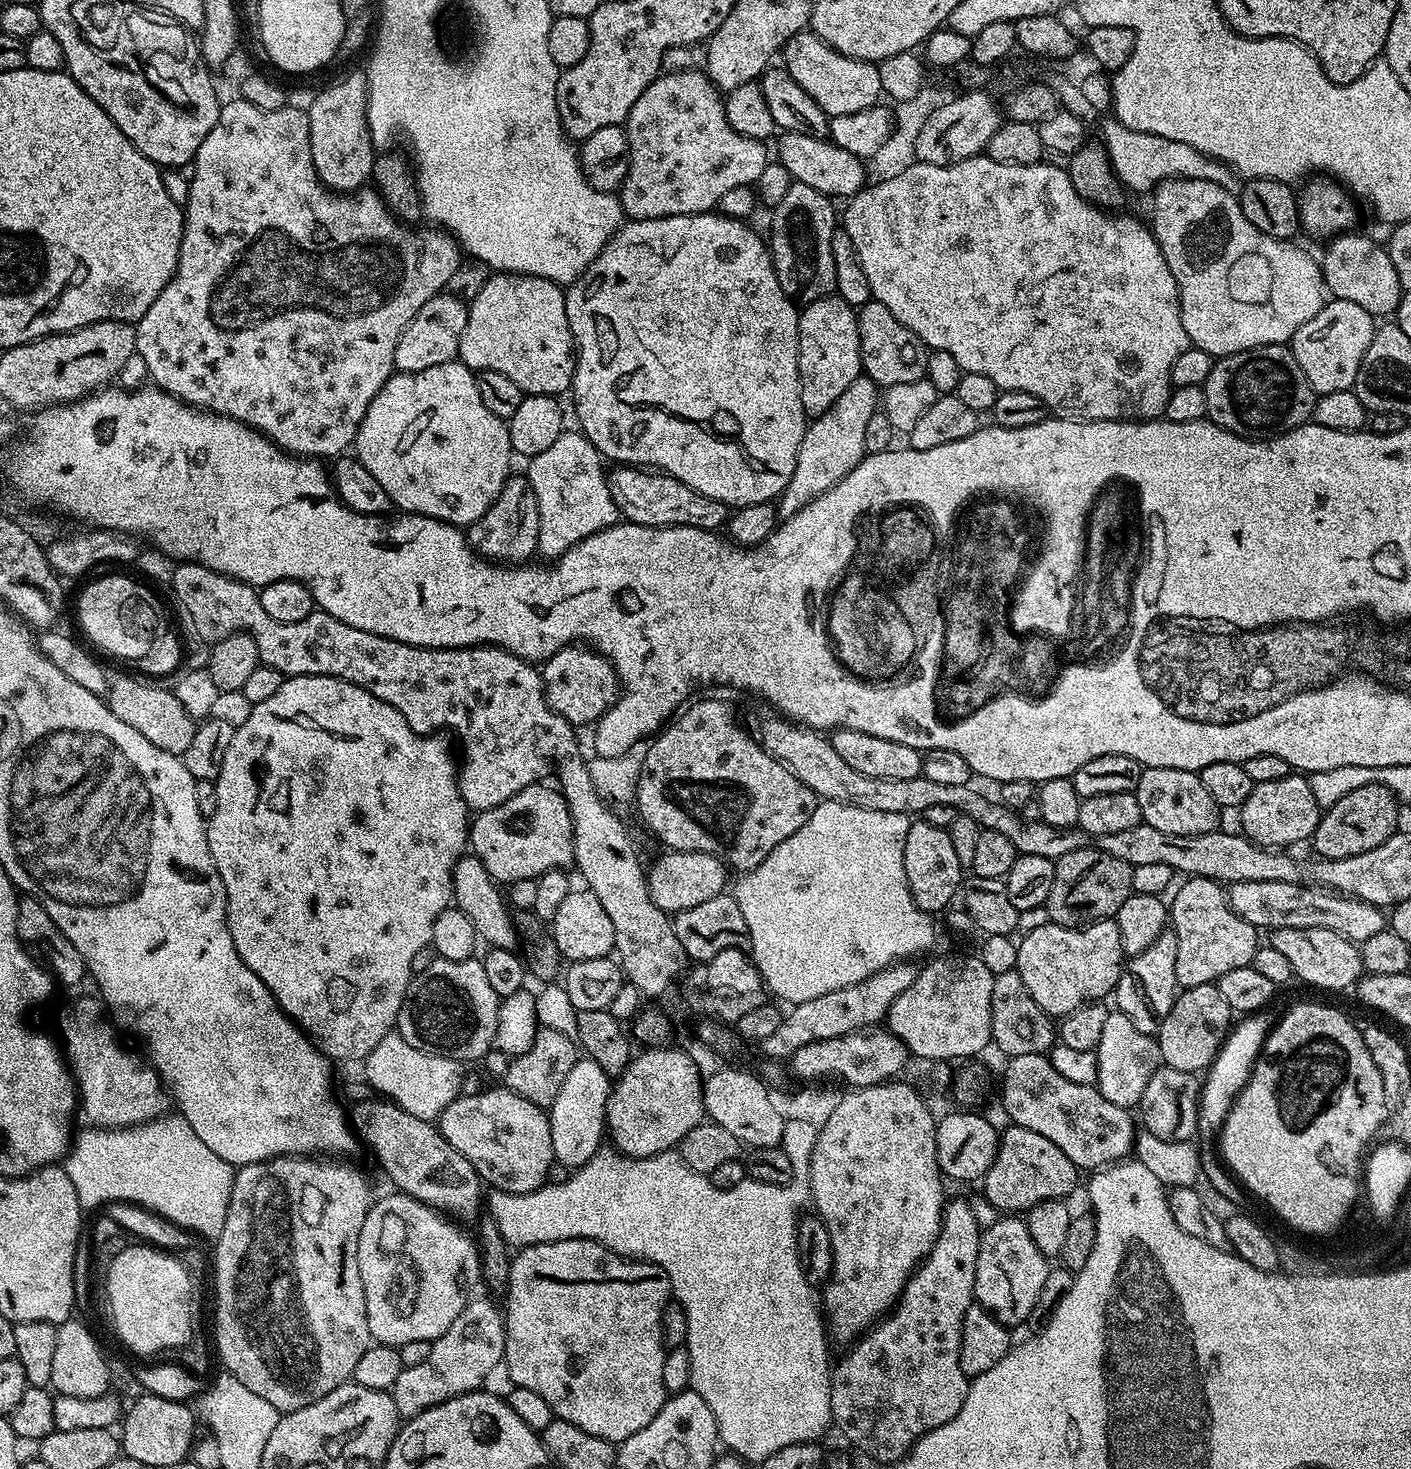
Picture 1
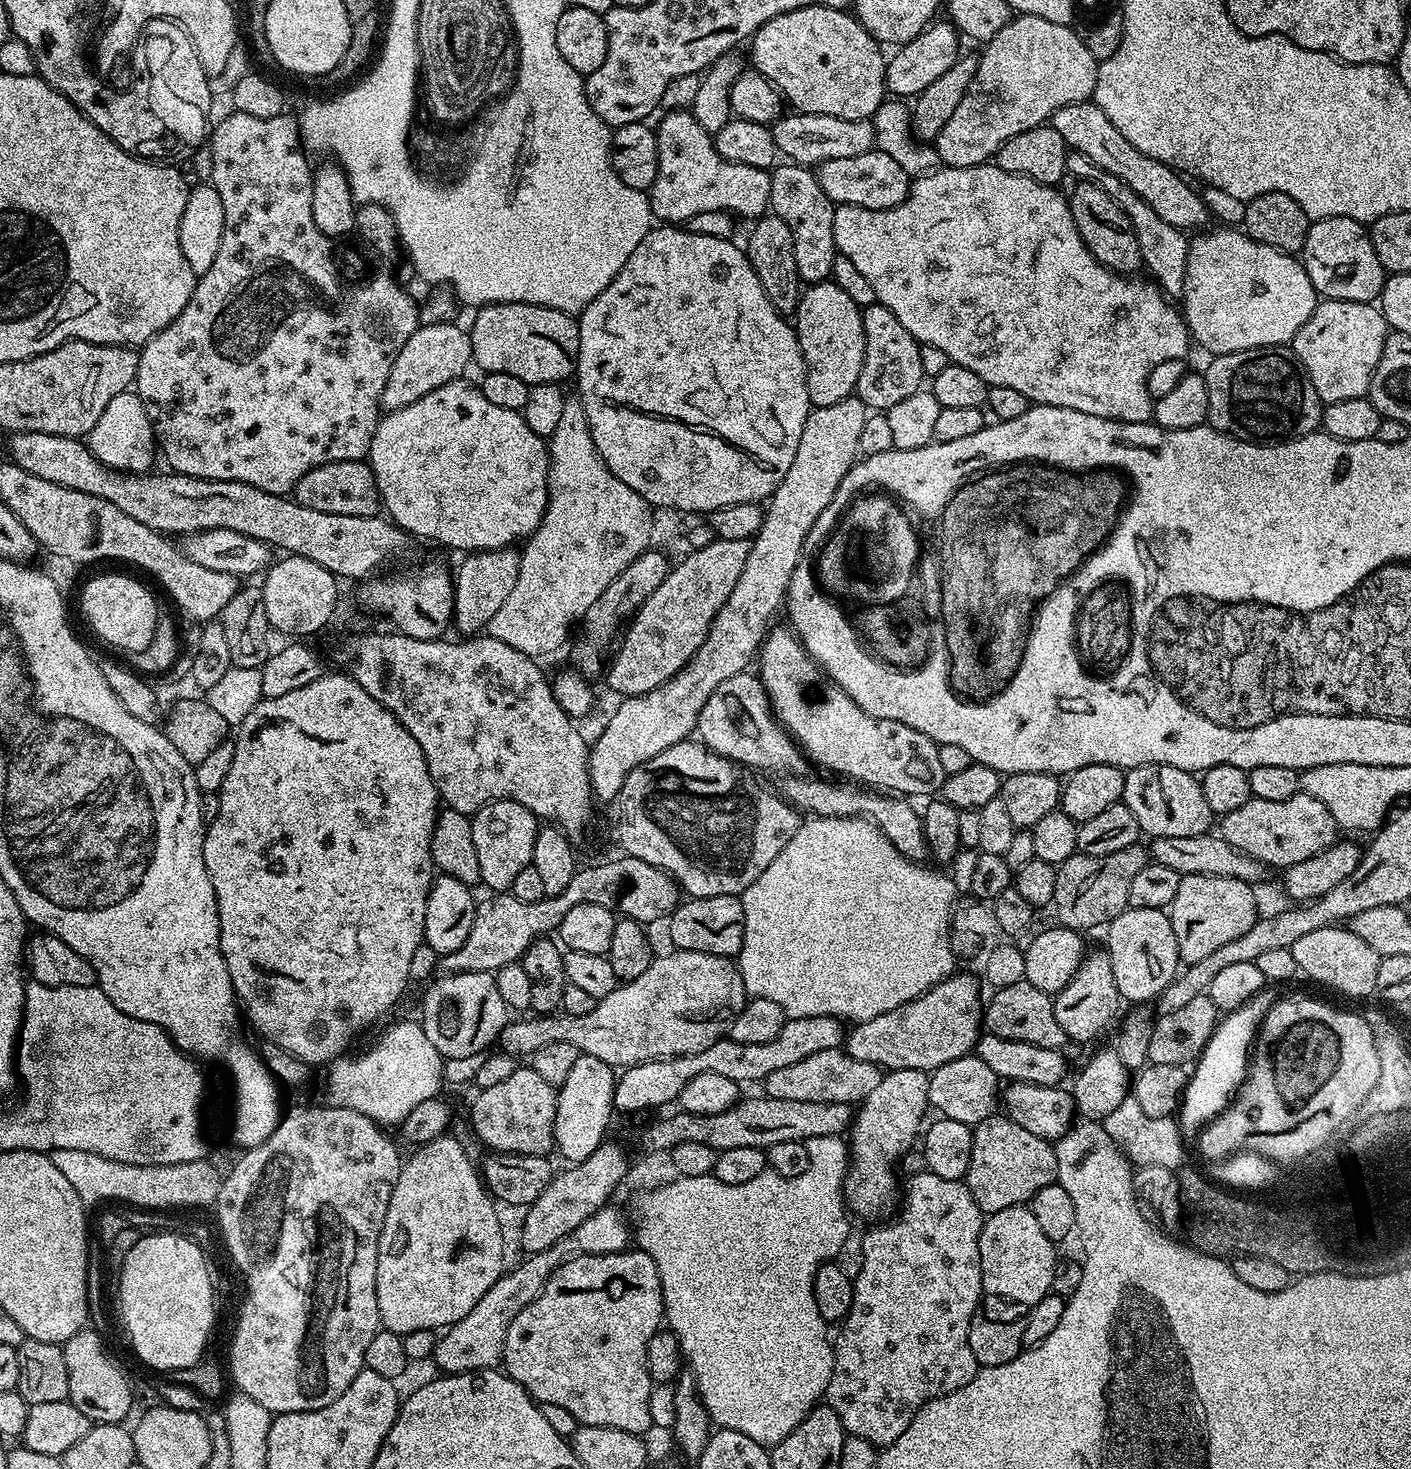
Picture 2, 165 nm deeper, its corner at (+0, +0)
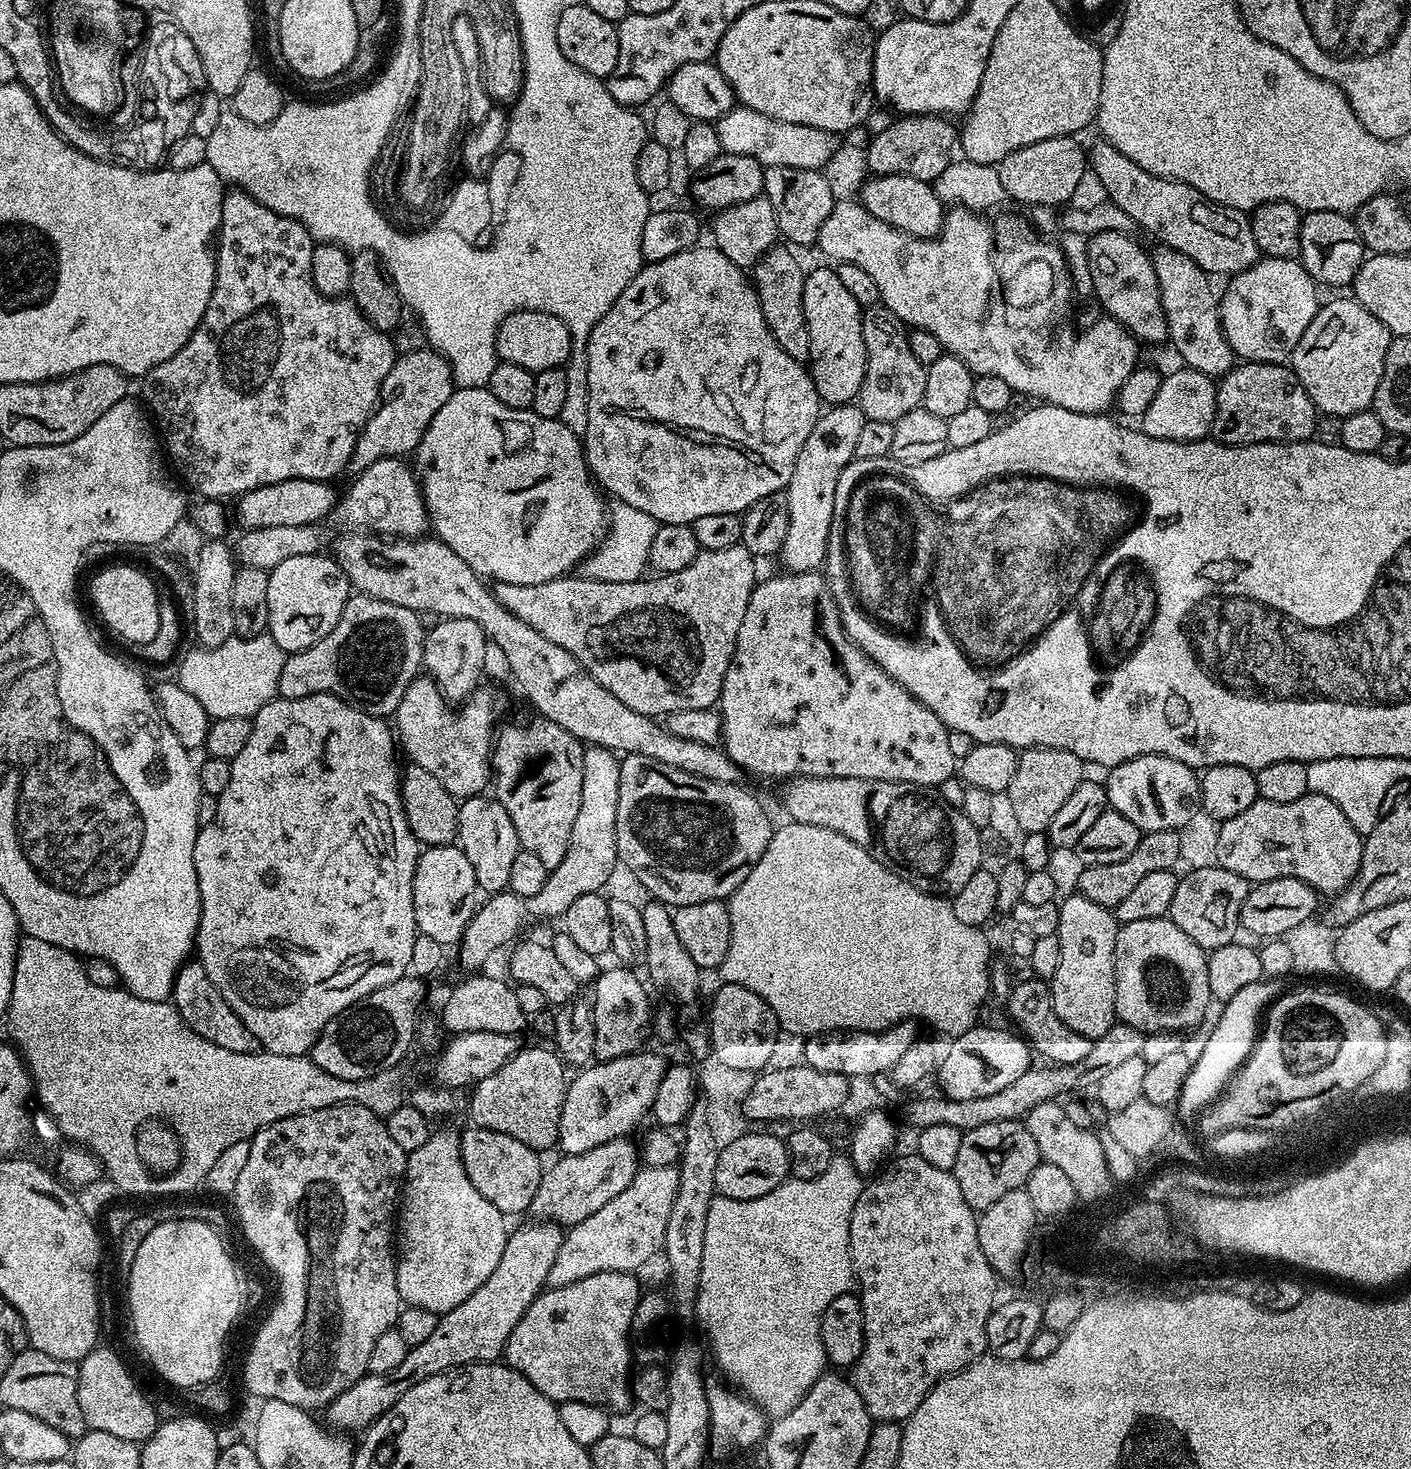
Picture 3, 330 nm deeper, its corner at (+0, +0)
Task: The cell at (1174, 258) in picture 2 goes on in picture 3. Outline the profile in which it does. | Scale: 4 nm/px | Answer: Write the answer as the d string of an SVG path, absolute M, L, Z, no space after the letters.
M1156 246L1156 249L1151 249L1150 255L1154 266L1154 274L1158 274L1162 310L1166 314L1166 326L1168 327L1170 344L1176 347L1177 354L1184 359L1181 361L1187 367L1213 378L1224 376L1234 367L1234 357L1230 342L1226 342L1224 331L1220 325L1218 292L1212 289L1211 282L1213 283L1213 281L1210 279L1209 273L1202 271L1190 258L1186 258L1186 254L1178 254L1178 250L1173 248Z

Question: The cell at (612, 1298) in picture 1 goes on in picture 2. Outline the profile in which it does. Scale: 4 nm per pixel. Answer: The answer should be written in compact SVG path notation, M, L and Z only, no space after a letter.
M625 1250L614 1254L573 1256L548 1276L546 1286L540 1291L538 1298L534 1298L534 1302L530 1302L530 1306L526 1306L526 1310L522 1310L522 1314L518 1314L518 1318L514 1318L514 1322L510 1322L510 1330L506 1330L502 1368L508 1373L511 1380L518 1382L528 1391L533 1400L540 1404L563 1406L574 1417L577 1425L606 1426L614 1430L626 1430L630 1434L643 1437L644 1431L653 1427L650 1418L650 1394L653 1383L646 1370L646 1342L650 1342L650 1338L655 1332L661 1331L663 1320L662 1282L658 1278L658 1266L654 1266L654 1258L650 1258L650 1254L639 1250Z

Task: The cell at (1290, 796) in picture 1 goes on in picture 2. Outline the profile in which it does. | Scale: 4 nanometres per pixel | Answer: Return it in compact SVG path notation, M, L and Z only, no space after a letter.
M1303 794L1286 798L1286 802L1250 799L1246 806L1230 810L1230 814L1223 816L1219 824L1218 834L1227 844L1252 860L1262 862L1269 869L1283 870L1298 862L1306 862L1306 858L1314 858L1338 840L1338 826L1334 818L1330 818L1330 810L1326 810L1318 798Z

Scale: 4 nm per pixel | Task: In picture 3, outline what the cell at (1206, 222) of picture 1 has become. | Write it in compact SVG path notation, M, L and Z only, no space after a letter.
M1261 258L1254 266L1236 273L1227 281L1228 289L1222 292L1220 305L1220 325L1226 342L1230 342L1233 357L1254 364L1279 364L1291 357L1298 346L1306 326L1316 317L1318 285L1299 259Z

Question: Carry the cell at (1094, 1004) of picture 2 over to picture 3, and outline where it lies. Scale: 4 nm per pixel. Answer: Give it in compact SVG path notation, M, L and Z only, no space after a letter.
M1079 894L1068 896L1059 901L1058 907L1058 946L1062 950L1058 958L1058 970L1054 970L1050 981L1054 1014L1070 1026L1070 1030L1078 1030L1087 1040L1096 1041L1100 1036L1117 1023L1116 1019L1116 935L1120 929L1116 913L1111 908L1098 906L1098 902L1090 902L1090 898Z

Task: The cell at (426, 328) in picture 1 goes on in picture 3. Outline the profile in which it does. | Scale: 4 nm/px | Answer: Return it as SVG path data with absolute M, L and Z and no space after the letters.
M427 346L419 348L417 352L403 353L394 362L390 374L386 374L386 382L382 382L380 402L354 446L351 471L359 474L379 460L391 456L404 458L407 452L408 455L415 453L434 414L446 406L453 390L452 367L446 357Z

